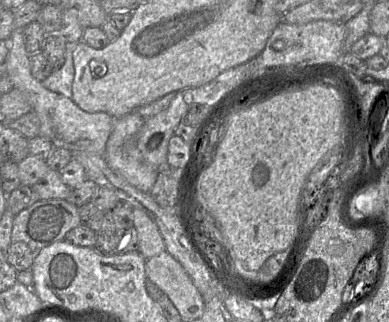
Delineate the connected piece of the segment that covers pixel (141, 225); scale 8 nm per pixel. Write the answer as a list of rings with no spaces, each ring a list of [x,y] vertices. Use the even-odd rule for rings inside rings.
[[[133,209],[134,228],[139,241],[139,252],[145,259],[166,251],[163,237],[157,224],[141,209]]]

